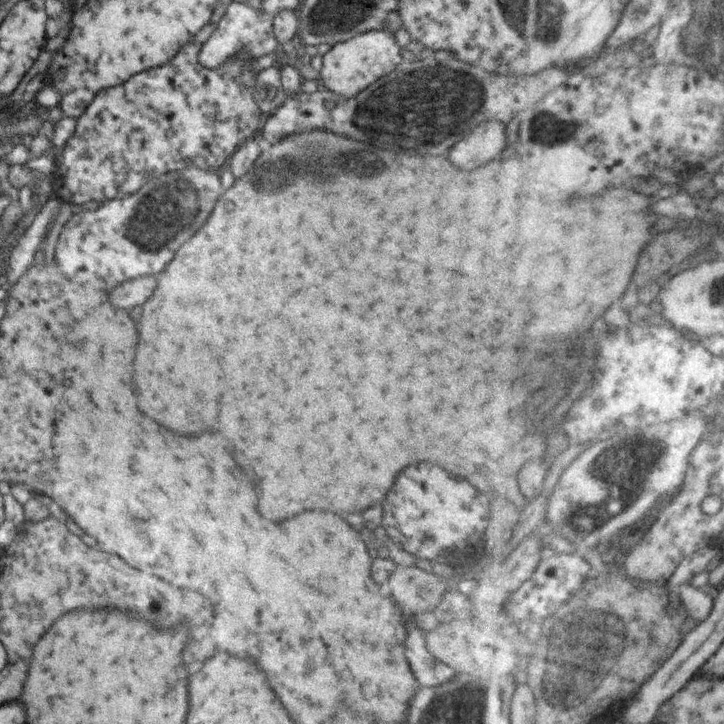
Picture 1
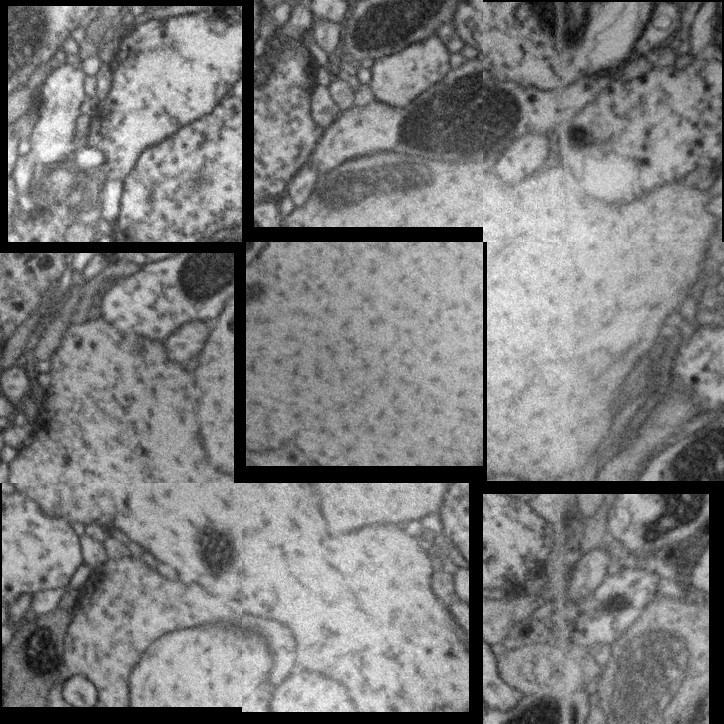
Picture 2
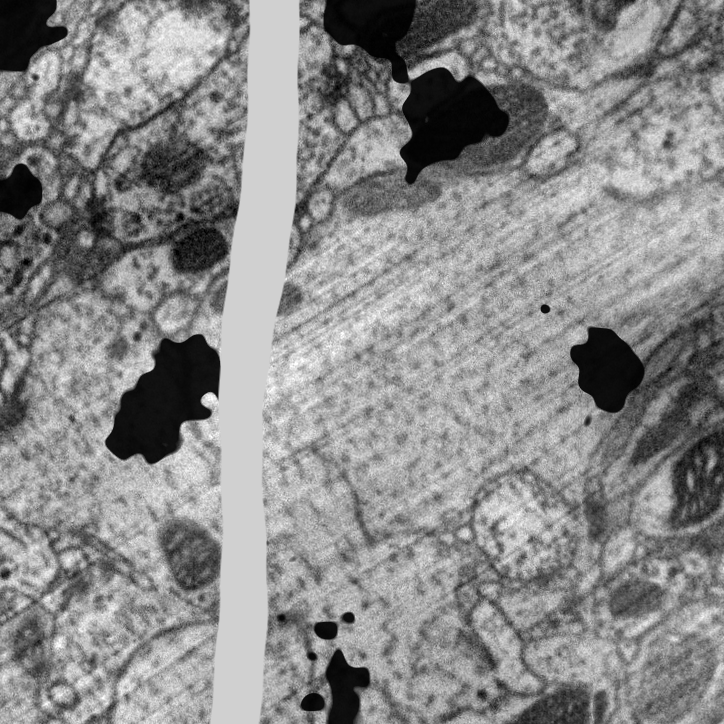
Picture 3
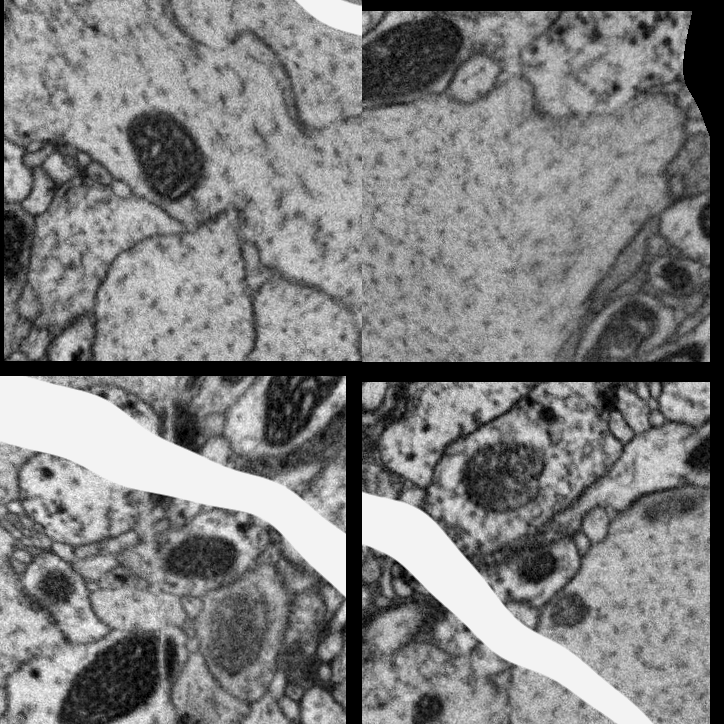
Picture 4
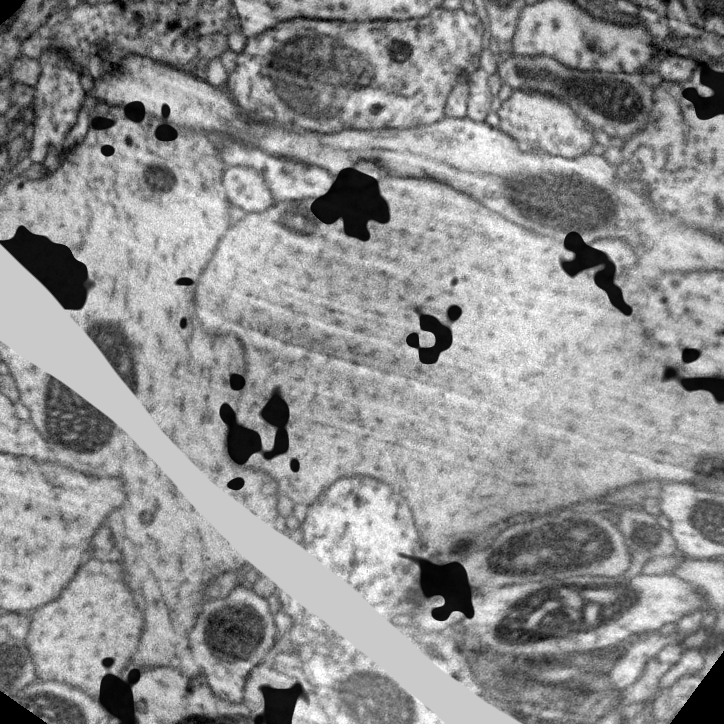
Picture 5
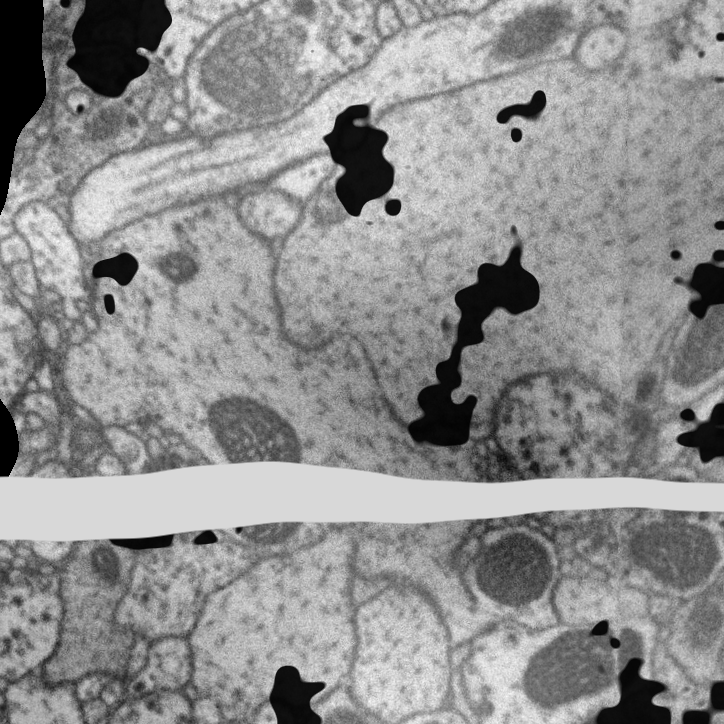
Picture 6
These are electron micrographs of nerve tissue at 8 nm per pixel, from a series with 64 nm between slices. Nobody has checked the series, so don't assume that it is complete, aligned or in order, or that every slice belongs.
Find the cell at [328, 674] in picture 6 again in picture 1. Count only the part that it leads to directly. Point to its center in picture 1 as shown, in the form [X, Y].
[98, 679]

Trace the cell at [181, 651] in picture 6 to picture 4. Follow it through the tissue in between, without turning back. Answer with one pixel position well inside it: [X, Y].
[72, 349]

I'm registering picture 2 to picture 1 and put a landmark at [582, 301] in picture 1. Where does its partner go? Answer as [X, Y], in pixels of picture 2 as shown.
[642, 305]

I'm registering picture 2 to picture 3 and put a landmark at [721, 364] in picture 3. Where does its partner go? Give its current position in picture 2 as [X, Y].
[721, 357]

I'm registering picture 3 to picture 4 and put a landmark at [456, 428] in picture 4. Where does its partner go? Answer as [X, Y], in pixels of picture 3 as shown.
[129, 116]

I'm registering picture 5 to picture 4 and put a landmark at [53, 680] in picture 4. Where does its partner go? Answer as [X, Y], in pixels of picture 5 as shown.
[173, 703]

